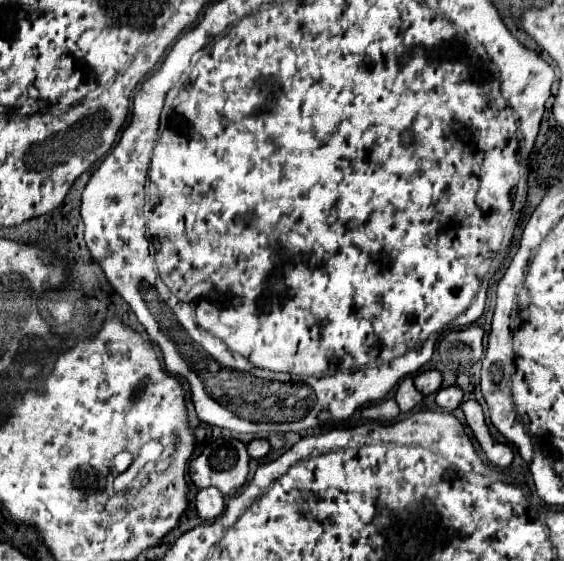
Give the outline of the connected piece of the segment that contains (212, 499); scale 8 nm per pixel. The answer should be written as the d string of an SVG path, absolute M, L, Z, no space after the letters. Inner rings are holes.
M203 488L195 496L195 510L203 520L215 520L225 510L223 494L217 488Z

